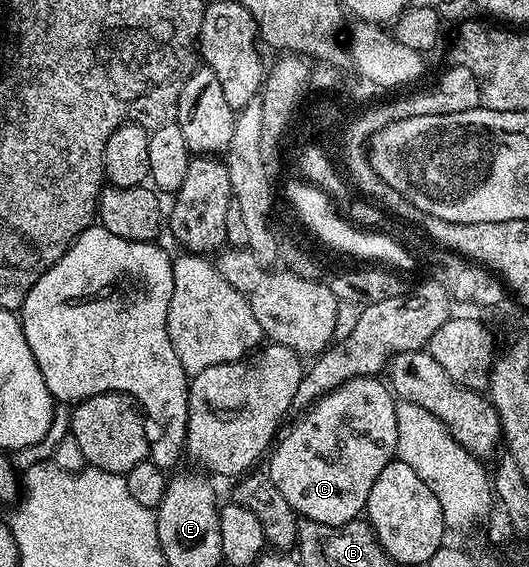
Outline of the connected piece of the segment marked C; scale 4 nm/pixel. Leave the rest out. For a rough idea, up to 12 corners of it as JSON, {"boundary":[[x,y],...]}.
{"boundary":[[381,378],[323,395],[269,452],[302,519],[343,527],[395,458]]}

